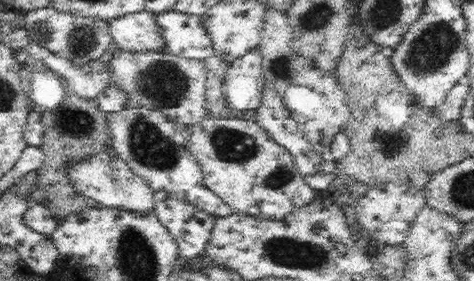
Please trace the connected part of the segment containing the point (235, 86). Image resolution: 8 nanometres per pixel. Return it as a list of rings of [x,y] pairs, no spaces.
[[[254,50],[230,64],[223,83],[227,105],[238,116],[254,113],[262,104],[263,92],[269,86],[263,74],[261,55]]]

